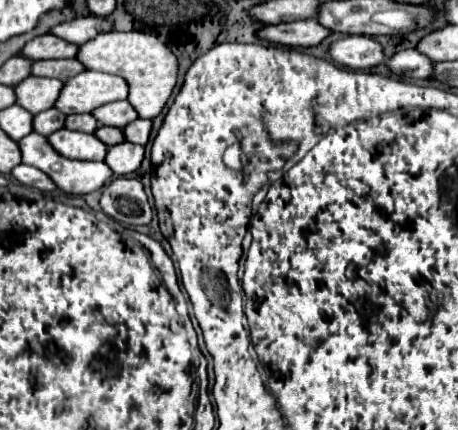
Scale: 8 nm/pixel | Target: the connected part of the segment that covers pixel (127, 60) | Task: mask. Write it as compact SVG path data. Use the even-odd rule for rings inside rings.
M104 32L78 46L76 60L86 70L118 74L128 82L128 102L140 118L154 118L166 106L176 86L178 60L166 44L146 32Z

